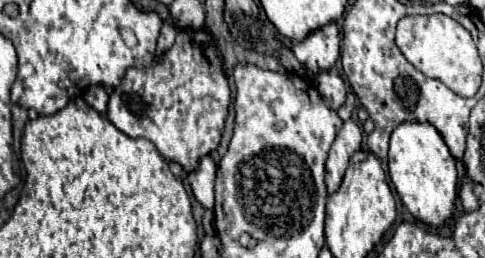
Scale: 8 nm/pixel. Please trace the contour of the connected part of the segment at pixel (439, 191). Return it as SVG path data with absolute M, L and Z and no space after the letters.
M401 123L391 135L389 177L403 205L421 223L443 227L455 213L457 199L457 161L449 153L443 137L429 123Z

